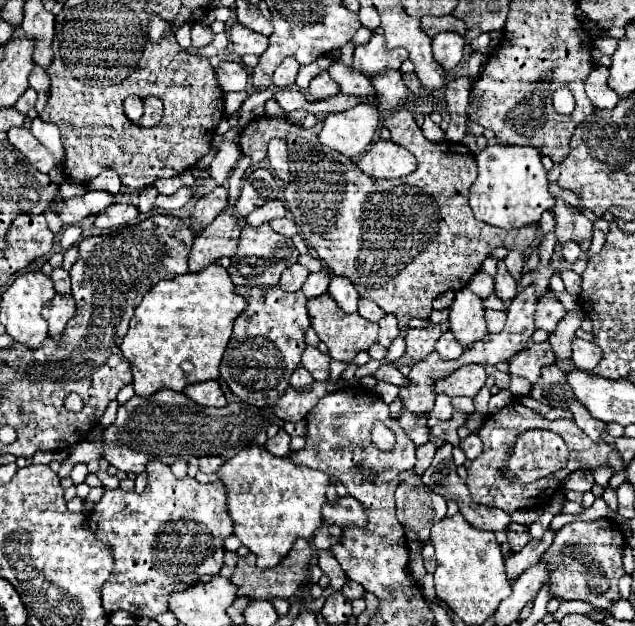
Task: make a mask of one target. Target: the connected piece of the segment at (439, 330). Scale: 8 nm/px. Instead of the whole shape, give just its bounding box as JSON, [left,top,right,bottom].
[400,321,448,363]

